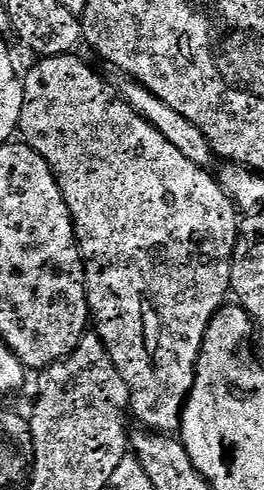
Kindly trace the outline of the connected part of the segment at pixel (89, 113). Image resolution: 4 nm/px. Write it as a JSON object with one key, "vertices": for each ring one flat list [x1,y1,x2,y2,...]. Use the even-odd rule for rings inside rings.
{"vertices":[[78,54,49,55,40,58,28,69,23,80,23,104,19,118,18,134,22,142,32,147,49,165,57,185,61,189,61,197,65,197,65,205,75,222,75,240,79,243,79,252,83,258,83,272,87,286,87,310,94,334,105,345,113,365,117,365,117,373,125,381,131,394,130,414,140,419,142,426,149,431,175,433,180,430,183,422,183,407,187,404,189,393,193,389,197,361,201,353,201,345,205,337,205,329,209,329,209,321,219,312,220,307,228,302,231,291,231,274,235,260,235,246,239,240,241,215,235,203,227,196,218,178,208,168,198,167,177,145,172,145,145,116,137,112,123,98,120,88,106,83,89,64,78,59]]}

